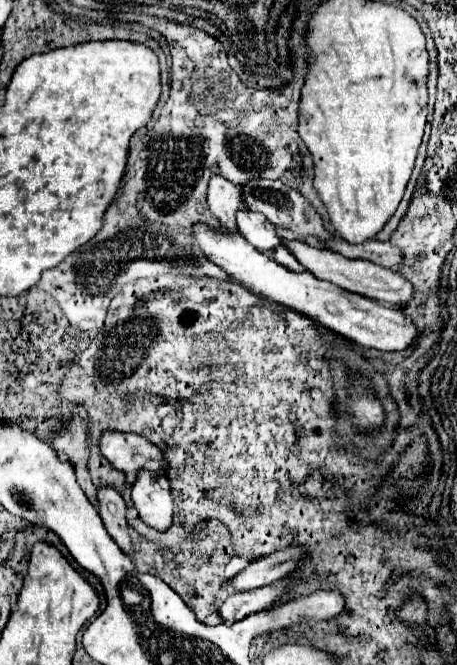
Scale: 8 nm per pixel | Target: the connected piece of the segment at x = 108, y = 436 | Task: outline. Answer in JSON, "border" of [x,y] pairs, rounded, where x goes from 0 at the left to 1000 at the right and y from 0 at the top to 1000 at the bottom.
{"border":[[[228,648],[219,654],[219,678],[258,708],[271,711],[302,711],[306,702],[341,711],[363,708],[363,690],[354,678],[293,651]]]}

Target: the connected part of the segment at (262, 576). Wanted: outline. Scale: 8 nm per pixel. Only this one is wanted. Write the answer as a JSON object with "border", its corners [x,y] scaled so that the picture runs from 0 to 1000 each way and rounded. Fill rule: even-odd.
{"border":[[[621,826],[591,838],[569,838],[551,844],[538,856],[530,856],[516,868],[499,871],[495,880],[508,889],[538,889],[565,886],[569,880],[600,880],[604,874],[621,871],[630,862],[648,856],[648,847],[665,826]]]}

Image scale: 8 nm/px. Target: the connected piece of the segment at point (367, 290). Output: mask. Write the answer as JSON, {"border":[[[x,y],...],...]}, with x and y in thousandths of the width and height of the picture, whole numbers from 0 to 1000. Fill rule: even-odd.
{"border":[[[617,359],[617,362],[670,408],[678,408],[687,417],[722,423],[722,426],[757,435],[757,438],[783,441],[783,444],[805,447],[805,450],[823,450],[832,456],[849,456],[853,462],[884,459],[893,453],[893,447],[902,444],[902,429],[858,405],[818,398],[818,395],[796,392],[796,389],[757,389],[731,377],[713,377],[713,374],[674,368],[674,365],[652,362],[652,359]]]}

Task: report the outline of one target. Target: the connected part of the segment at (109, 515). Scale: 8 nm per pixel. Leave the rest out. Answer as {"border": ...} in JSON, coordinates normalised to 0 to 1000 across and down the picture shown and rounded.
{"border":[[[228,729],[228,735],[219,732],[210,735],[210,750],[214,750],[214,771],[236,802],[263,820],[263,826],[271,826],[271,832],[284,832],[289,820],[284,820],[284,805],[280,805],[280,786],[271,777],[276,756],[267,744],[254,741],[254,735]]]}

